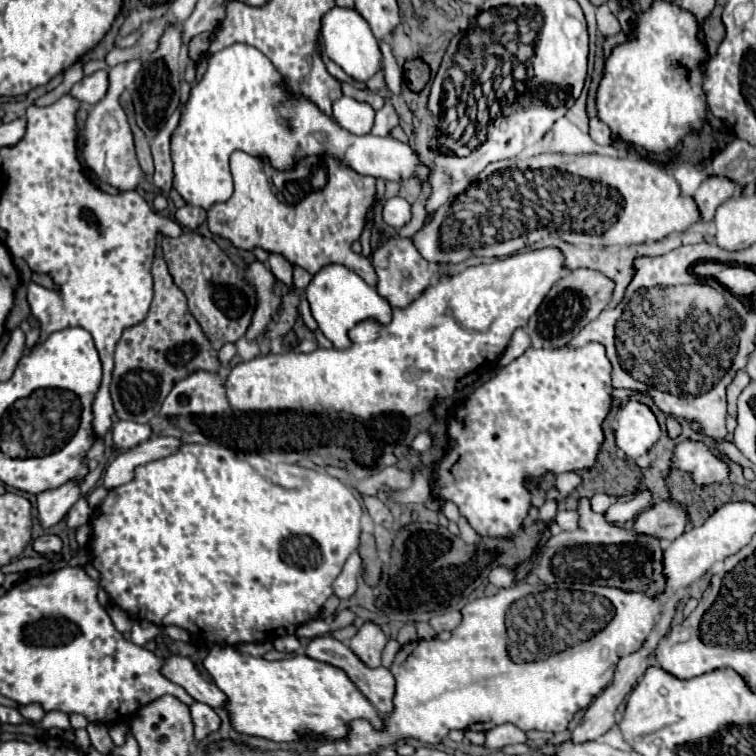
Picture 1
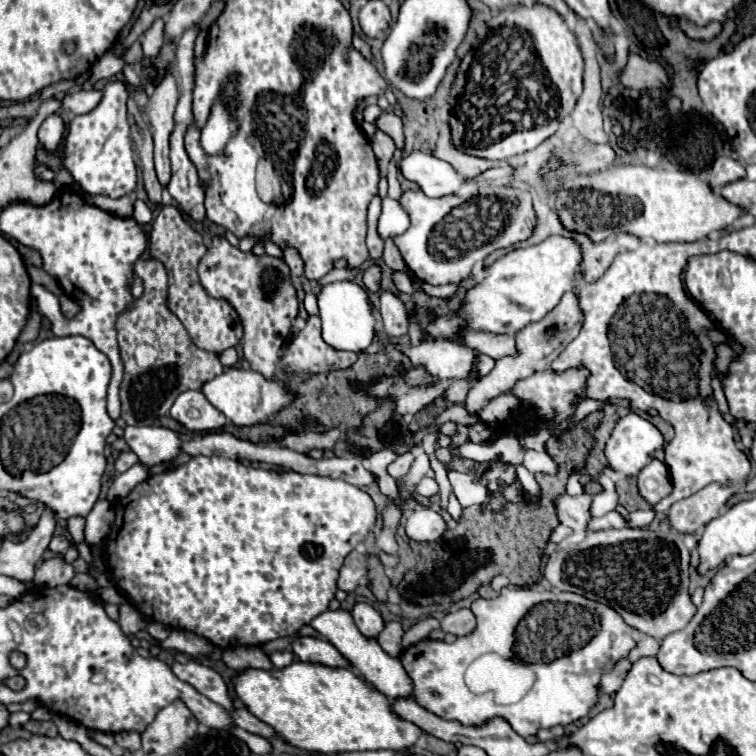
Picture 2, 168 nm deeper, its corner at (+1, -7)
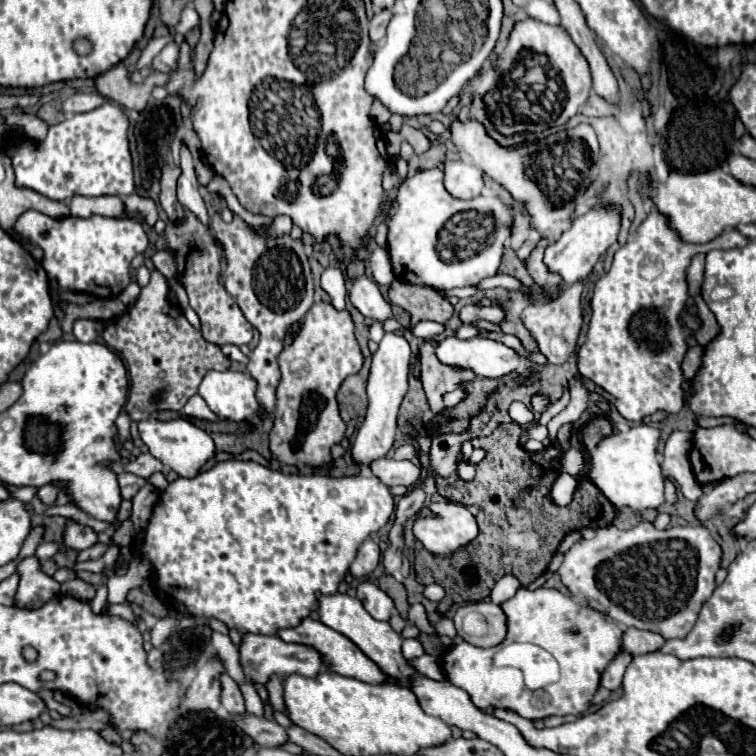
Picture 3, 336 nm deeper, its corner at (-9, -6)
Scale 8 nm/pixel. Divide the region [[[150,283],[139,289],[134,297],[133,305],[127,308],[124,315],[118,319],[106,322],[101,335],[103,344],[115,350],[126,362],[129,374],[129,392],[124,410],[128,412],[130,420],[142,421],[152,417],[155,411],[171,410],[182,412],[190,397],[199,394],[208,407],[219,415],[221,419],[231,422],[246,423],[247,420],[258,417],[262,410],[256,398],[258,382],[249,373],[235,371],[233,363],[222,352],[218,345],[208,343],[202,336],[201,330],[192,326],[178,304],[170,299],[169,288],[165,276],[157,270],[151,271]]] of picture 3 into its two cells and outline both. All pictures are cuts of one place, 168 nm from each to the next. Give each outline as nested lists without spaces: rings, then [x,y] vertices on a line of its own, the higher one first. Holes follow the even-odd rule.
[[[152,270],[151,273],[152,276],[150,278],[150,283],[138,291],[140,292],[140,297],[138,297],[137,293],[136,297],[134,297],[133,305],[130,305],[127,308],[127,311],[124,313],[124,315],[120,315],[118,319],[112,319],[112,321],[106,322],[105,330],[103,330],[101,335],[103,344],[110,347],[112,350],[115,350],[115,352],[117,352],[119,356],[121,356],[121,358],[123,358],[123,360],[126,362],[127,372],[129,374],[129,392],[127,392],[127,401],[124,410],[128,412],[130,420],[137,422],[151,418],[155,411],[171,410],[182,412],[182,409],[184,408],[184,405],[187,403],[188,399],[195,394],[198,394],[200,384],[202,383],[204,376],[206,373],[208,373],[208,371],[226,371],[233,369],[233,363],[230,359],[228,359],[228,357],[225,356],[225,354],[222,352],[222,349],[218,347],[218,345],[214,345],[212,343],[208,343],[208,341],[205,341],[201,330],[198,331],[196,327],[192,326],[186,317],[184,317],[184,313],[179,305],[170,299],[170,295],[168,295],[169,288],[165,276],[157,270]]]
[[[235,369],[208,371],[198,394],[221,419],[246,423],[262,410],[256,398],[258,382],[246,370]]]

